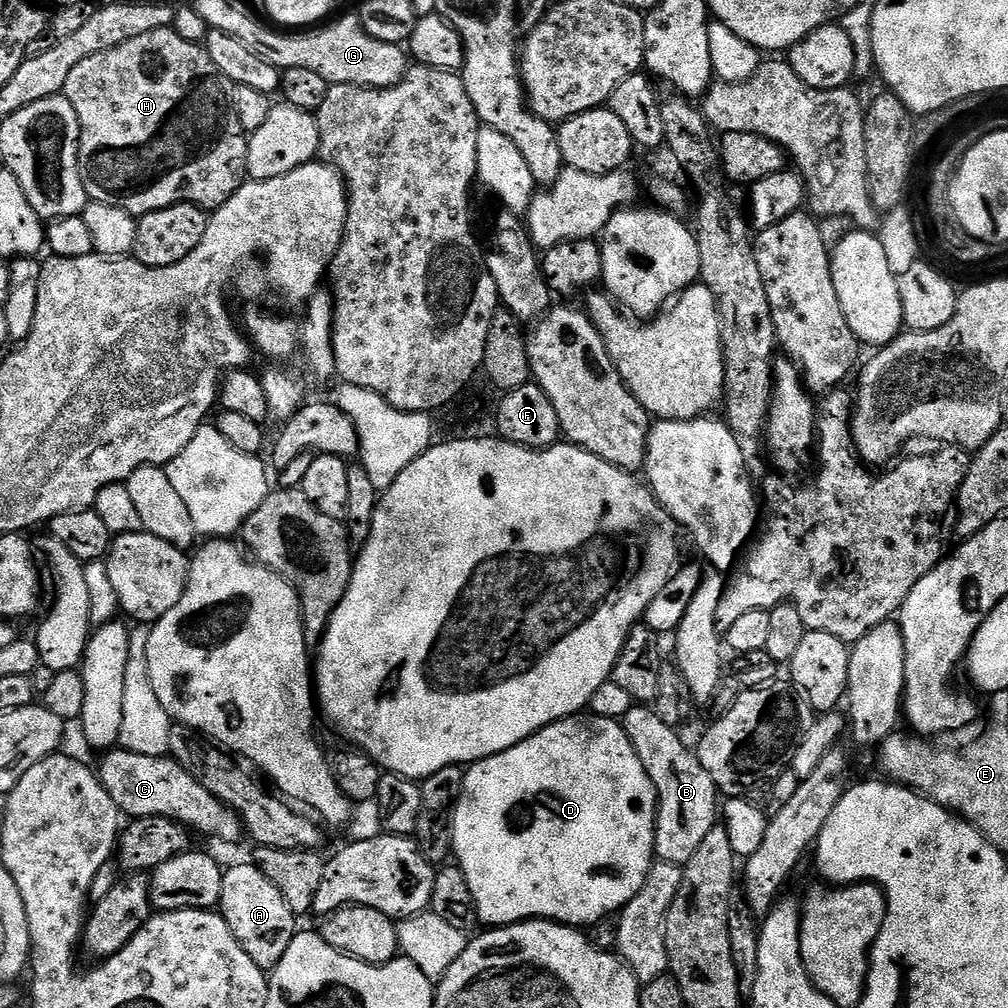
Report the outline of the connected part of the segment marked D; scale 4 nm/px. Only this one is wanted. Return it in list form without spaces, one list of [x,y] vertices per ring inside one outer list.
[[[577,714],[567,716],[564,720],[555,720],[513,748],[471,765],[465,771],[464,789],[450,817],[450,827],[455,863],[466,874],[466,882],[470,882],[470,894],[474,894],[476,909],[485,925],[507,926],[539,918],[569,926],[590,926],[603,916],[619,913],[646,882],[656,851],[656,791],[621,721]]]

